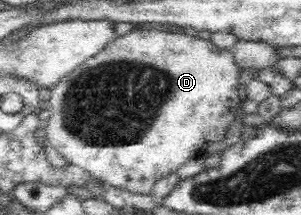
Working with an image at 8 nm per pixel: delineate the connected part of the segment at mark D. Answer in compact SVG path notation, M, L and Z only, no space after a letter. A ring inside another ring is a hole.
M175 28L137 29L117 36L111 43L107 43L103 50L91 55L85 62L75 67L67 76L64 76L51 89L49 99L50 117L46 120L47 139L68 163L87 171L91 177L109 186L123 188L134 194L152 194L153 184L167 176L170 172L177 171L183 164L201 154L213 143L223 141L225 134L236 119L236 114L241 111L241 99L238 90L239 70L232 54L228 50L219 49L210 40L193 37Z

